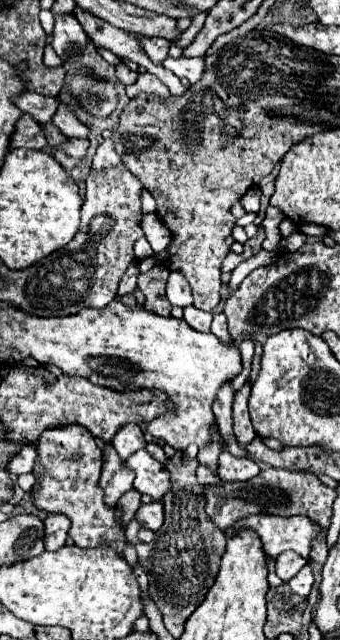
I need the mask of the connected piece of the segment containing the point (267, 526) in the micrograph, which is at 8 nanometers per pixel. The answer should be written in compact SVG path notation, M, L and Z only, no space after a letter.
M249 515L235 521L231 533L239 533L241 529L255 531L263 543L265 555L269 557L277 557L279 553L291 549L301 557L309 559L311 539L319 535L319 527L315 527L315 523L309 523L307 517Z

